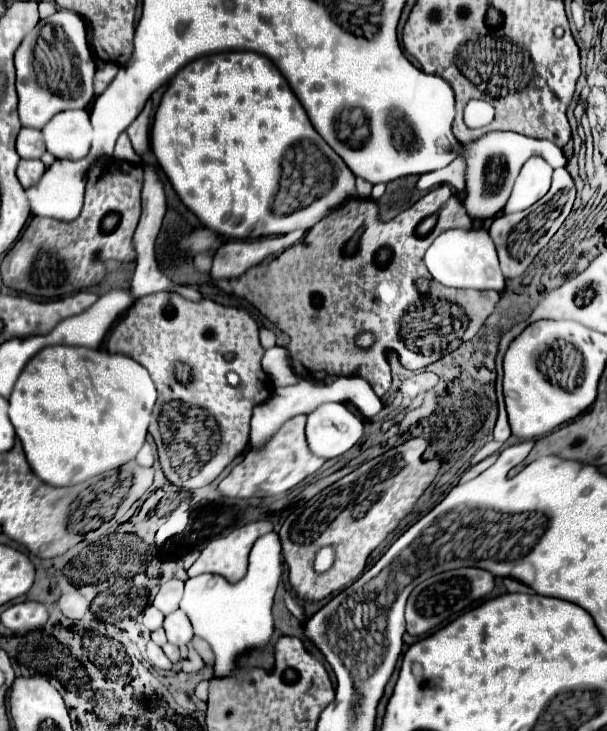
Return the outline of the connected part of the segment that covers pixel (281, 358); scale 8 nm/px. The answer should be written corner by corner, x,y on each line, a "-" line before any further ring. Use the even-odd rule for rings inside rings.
271,347
265,351
263,357
263,371
271,377
275,387
283,387
283,385
295,385
299,383
299,375
293,371
291,367
291,359
287,349
283,347

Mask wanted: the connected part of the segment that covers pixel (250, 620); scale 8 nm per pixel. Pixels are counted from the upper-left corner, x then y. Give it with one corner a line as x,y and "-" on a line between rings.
277,533
259,537
249,554
247,575
239,583
229,583
221,575
199,575
185,581
181,609
193,623
195,635
209,641
215,651
215,677
231,677
237,659
247,651
265,651
273,635
273,595
281,579
281,543

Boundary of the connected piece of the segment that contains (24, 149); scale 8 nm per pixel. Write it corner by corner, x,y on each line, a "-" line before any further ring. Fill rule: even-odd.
21,129
17,137
17,153
21,159
39,159
45,153
43,135
39,129

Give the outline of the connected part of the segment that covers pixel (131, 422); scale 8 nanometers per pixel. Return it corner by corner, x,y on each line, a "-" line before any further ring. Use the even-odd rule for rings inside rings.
45,347
19,375
9,397
9,419
23,443
31,469
45,483
65,487
133,461
145,443
155,399
157,391
147,369
131,357
85,347

